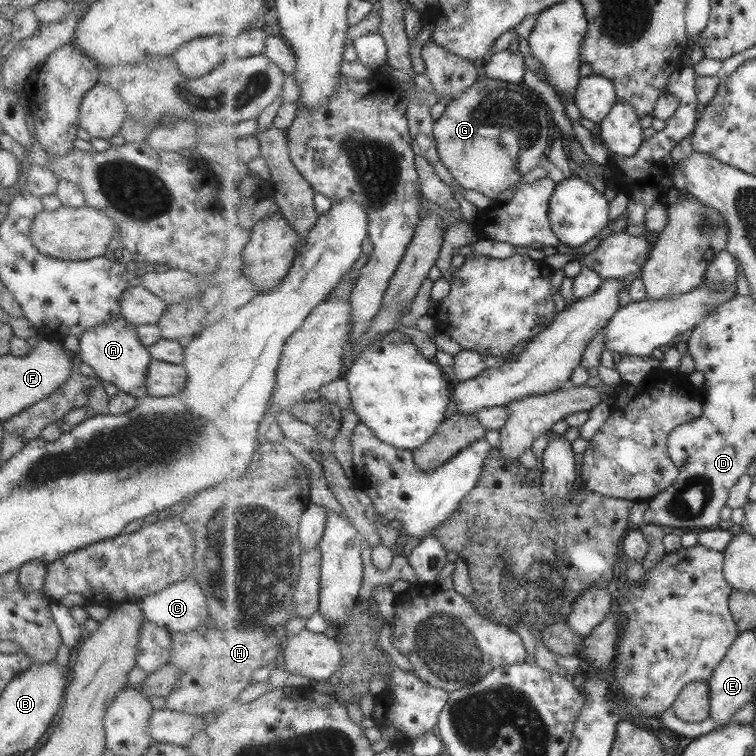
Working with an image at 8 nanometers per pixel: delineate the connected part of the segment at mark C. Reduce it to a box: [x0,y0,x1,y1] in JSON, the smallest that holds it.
[137,576,211,634]

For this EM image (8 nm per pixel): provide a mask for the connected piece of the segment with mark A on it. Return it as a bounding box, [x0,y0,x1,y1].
[79,317,151,400]

